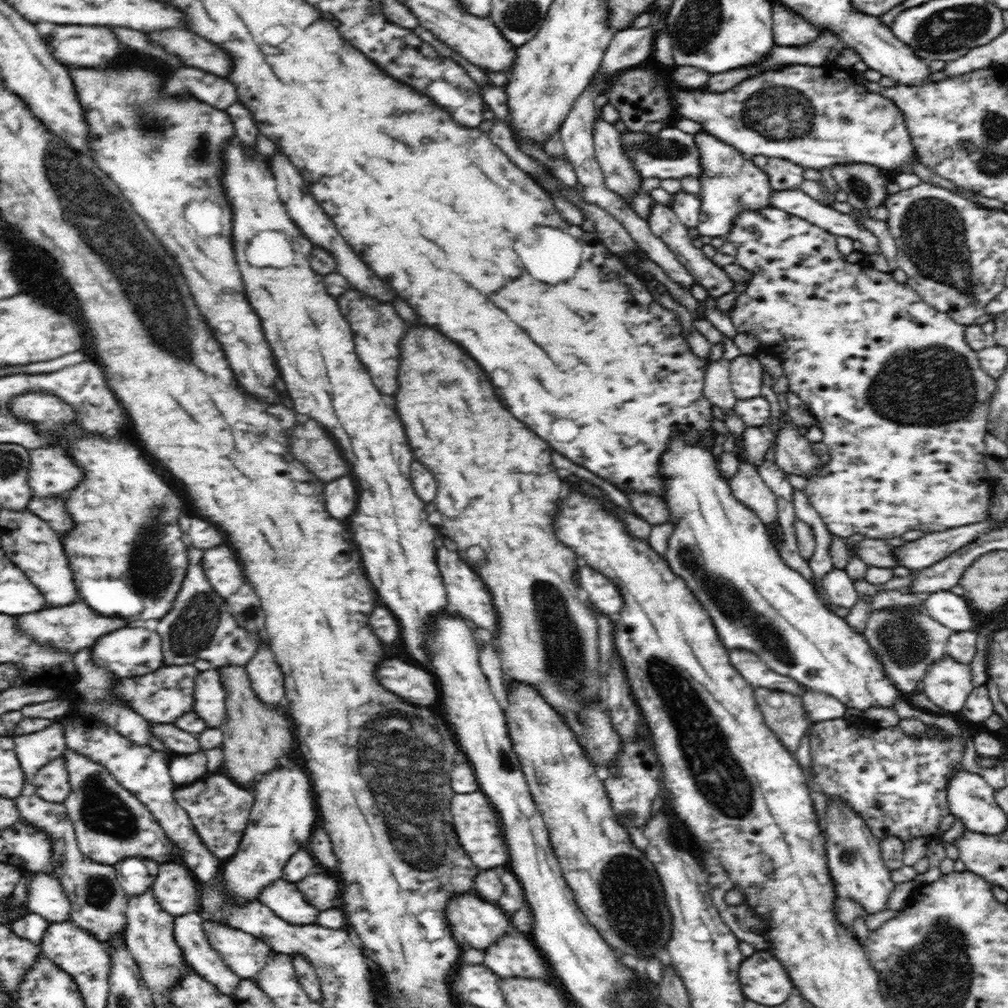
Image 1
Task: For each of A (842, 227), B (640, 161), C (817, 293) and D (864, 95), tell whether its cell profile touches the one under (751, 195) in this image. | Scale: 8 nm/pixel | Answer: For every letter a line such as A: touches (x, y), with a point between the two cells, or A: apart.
A: touches (769, 198)
B: touches (699, 156)
C: touches (741, 213)
D: touches (726, 143)

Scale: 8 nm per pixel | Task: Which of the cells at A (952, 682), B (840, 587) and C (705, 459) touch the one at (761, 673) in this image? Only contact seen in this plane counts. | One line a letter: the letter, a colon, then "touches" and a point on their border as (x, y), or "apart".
A: apart
B: apart
C: touches (769, 666)

